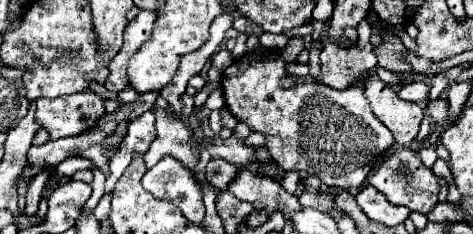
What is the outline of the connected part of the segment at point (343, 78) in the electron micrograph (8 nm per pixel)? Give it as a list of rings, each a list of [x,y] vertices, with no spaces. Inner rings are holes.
[[[363,20],[357,26],[359,40],[351,48],[341,48],[333,44],[325,44],[321,50],[321,76],[317,82],[323,82],[335,90],[345,90],[355,86],[365,72],[377,66],[377,58],[373,56],[373,46],[369,42],[369,22]]]

